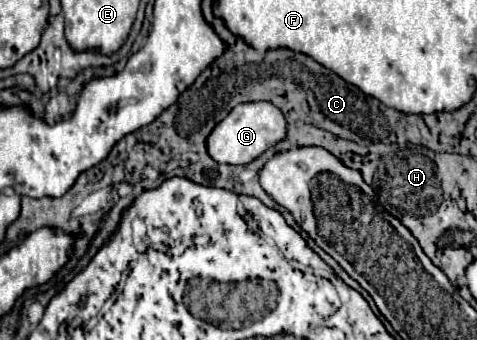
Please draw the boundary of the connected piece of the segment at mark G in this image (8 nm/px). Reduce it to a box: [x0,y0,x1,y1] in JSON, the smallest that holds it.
[207,102,287,164]

